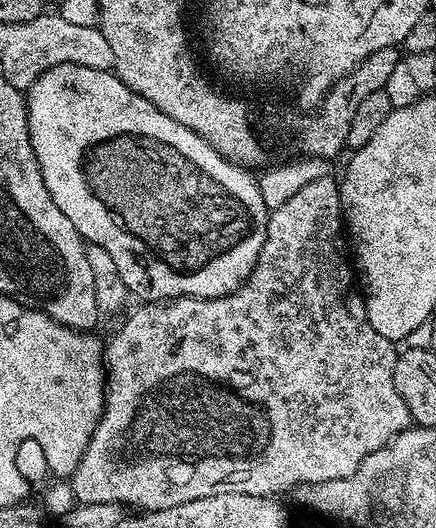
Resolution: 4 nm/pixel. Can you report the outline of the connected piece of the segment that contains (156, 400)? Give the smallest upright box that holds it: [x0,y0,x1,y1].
[69,176,412,512]

